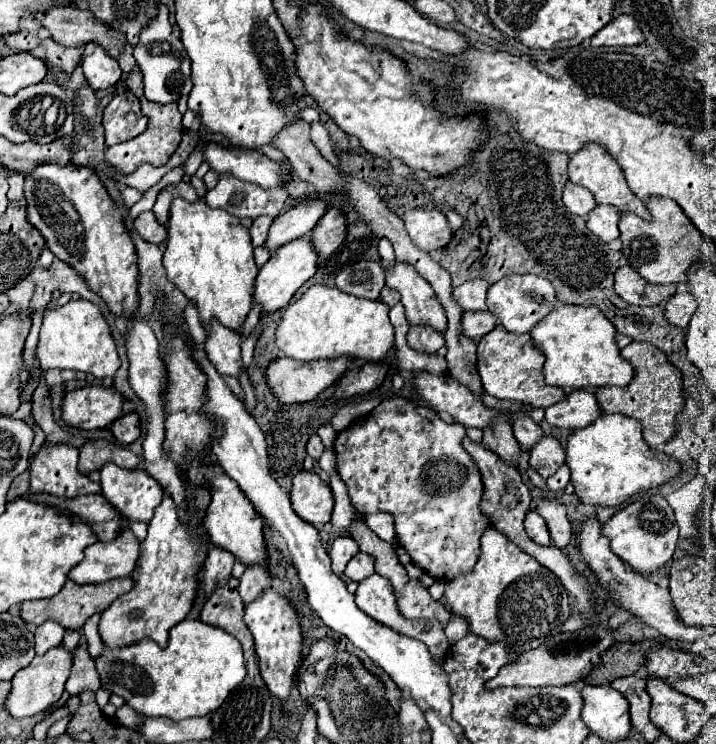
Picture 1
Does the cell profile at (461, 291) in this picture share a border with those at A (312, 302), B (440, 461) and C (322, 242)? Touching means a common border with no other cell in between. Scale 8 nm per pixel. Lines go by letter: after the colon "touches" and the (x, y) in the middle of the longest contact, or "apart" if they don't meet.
A: apart
B: apart
C: apart

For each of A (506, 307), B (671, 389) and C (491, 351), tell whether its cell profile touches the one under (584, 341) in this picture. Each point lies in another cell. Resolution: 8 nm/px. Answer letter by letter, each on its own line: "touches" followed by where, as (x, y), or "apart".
A: touches (544, 316)
B: touches (628, 382)
C: touches (543, 365)

